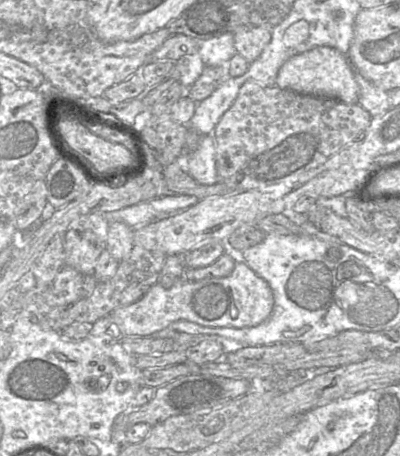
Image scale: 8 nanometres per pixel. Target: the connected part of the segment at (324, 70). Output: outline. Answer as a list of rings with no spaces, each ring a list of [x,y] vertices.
[[[318,46],[288,59],[278,72],[276,86],[298,94],[338,99],[346,104],[357,104],[360,87],[353,69],[347,55],[332,47]]]

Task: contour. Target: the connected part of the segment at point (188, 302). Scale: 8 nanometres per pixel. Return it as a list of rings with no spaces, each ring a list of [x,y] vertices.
[[[236,262],[233,272],[227,277],[196,282],[183,278],[168,289],[158,282],[139,300],[112,311],[109,316],[124,335],[151,335],[178,320],[208,327],[253,327],[267,320],[273,307],[274,297],[269,284],[246,263]]]

